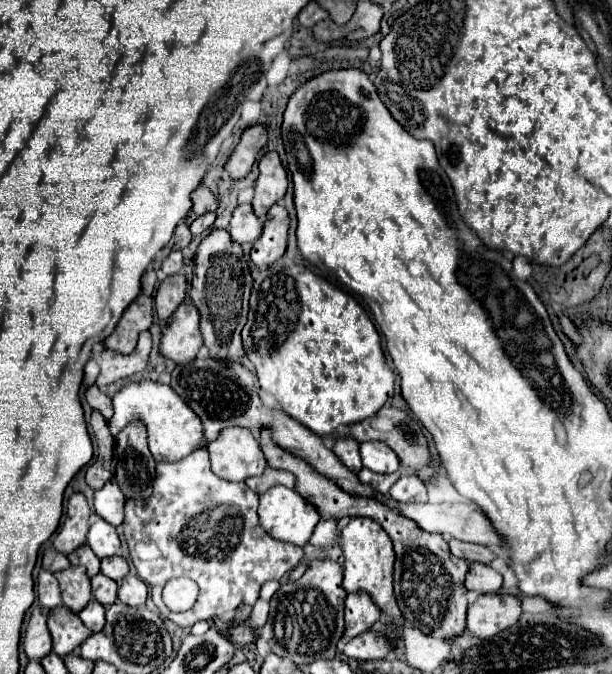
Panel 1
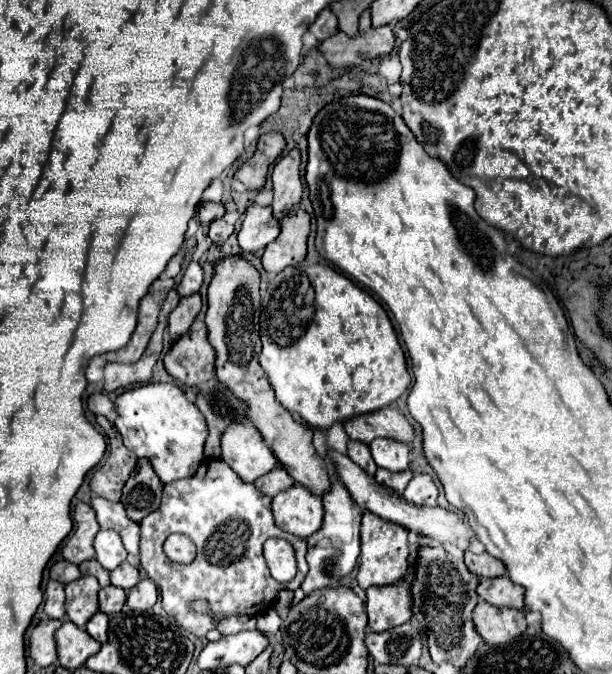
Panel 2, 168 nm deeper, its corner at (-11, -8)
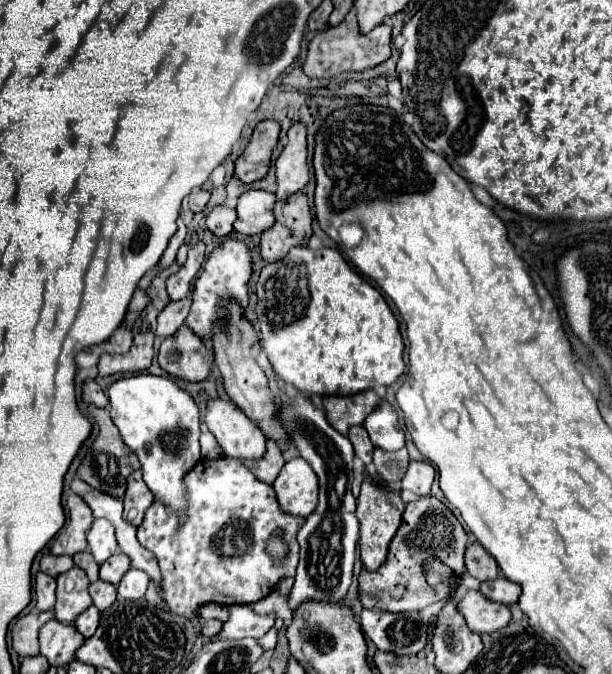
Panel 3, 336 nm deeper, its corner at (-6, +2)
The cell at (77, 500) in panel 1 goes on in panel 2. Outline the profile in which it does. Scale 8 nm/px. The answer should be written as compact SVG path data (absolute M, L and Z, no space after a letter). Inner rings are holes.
M78 503L74 507L74 521L76 529L74 533L66 539L62 547L62 555L66 561L80 565L86 559L94 557L94 537L100 531L100 525L96 521L96 515L92 511L92 505L88 503Z

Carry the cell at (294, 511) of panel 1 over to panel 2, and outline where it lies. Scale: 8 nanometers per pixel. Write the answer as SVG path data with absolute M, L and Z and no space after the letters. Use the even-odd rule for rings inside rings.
M294 485L288 491L282 491L272 499L274 521L280 529L290 535L308 539L322 527L322 499L306 491L302 485Z

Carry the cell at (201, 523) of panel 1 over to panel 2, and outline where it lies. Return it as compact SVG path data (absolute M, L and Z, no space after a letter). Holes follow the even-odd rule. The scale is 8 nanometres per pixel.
M206 459L196 475L188 479L180 479L176 483L166 483L164 485L164 495L160 507L146 515L140 521L140 565L146 571L146 575L156 583L160 595L162 595L162 605L170 617L176 619L180 627L190 631L196 637L204 637L210 629L216 627L216 621L212 617L202 617L196 615L188 609L188 603L192 599L206 599L210 605L210 611L214 615L258 615L262 609L270 607L270 603L276 599L280 589L298 589L304 581L304 575L308 573L308 563L306 563L306 541L294 535L288 535L286 531L278 529L274 519L272 519L272 509L270 509L270 497L256 491L252 483L240 481L240 477L222 461L222 459ZM170 533L182 533L192 539L196 545L198 553L196 559L190 565L180 565L172 563L162 545ZM270 537L282 537L290 539L294 551L296 551L296 563L298 563L298 573L290 583L278 583L266 565L266 559L262 555L262 545Z

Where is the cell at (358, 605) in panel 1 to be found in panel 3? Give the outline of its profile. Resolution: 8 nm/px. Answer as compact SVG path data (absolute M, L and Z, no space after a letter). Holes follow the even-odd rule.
M433 495L419 497L417 501L407 503L403 523L389 545L389 555L385 563L377 571L363 569L359 575L359 597L363 607L375 611L379 609L379 611L403 613L403 611L421 611L433 603L447 601L457 591L465 575L465 561L463 561L465 549L467 549L467 533L445 503L441 503ZM433 559L439 559L447 567L451 567L455 575L453 583L439 583L437 587L431 587L425 581L423 565Z

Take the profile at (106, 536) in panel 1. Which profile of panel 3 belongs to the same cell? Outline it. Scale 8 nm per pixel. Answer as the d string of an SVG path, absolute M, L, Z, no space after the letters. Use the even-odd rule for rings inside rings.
M95 519L93 521L93 525L87 533L87 541L89 541L91 555L99 565L103 561L107 561L117 551L115 531L113 531L113 525L107 519Z

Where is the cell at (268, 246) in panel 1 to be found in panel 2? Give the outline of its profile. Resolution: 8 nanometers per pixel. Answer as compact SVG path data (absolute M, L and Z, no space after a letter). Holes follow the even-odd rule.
M292 209L282 221L280 235L266 247L262 267L268 273L280 273L284 267L300 265L306 257L306 239L310 233L310 217L304 209Z

